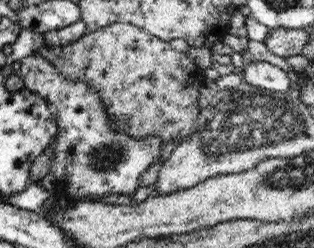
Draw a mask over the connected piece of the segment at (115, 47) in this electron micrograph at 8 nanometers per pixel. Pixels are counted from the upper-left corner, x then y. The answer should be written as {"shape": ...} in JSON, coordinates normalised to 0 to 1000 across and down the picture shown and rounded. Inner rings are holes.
{"shape":[[[357,89],[312,117],[277,121],[255,157],[210,181],[159,181],[140,161],[105,222],[134,226],[159,250],[204,315],[236,331],[268,331],[293,371],[312,379],[350,500],[373,536],[395,536],[430,569],[465,569],[478,548],[503,548],[519,593],[561,565],[567,585],[618,544],[627,480],[643,440],[631,435],[637,355],[646,351],[646,282],[605,238],[596,210],[554,202],[532,165],[417,93]]]}

